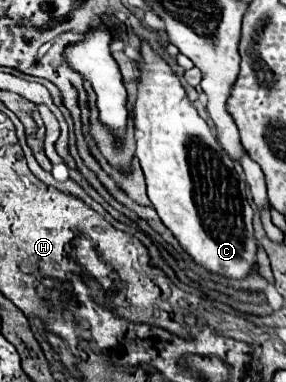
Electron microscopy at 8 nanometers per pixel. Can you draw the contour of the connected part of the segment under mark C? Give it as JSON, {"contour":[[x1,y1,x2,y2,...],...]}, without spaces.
{"contour":[[141,41,141,73,137,77,137,99,133,103,131,117,137,131,135,155,145,173,149,201,161,217,163,225,177,237,177,241,197,265,231,279,247,277,257,263,257,245,251,225,253,209,247,203,245,185,237,179,233,159,223,151,223,147,211,135,207,123,199,117,197,109,187,99,187,93,171,65,161,55,157,55,147,41]]}

